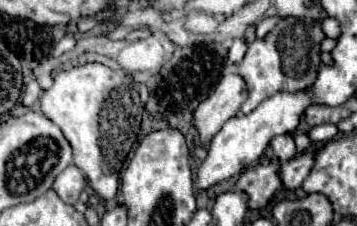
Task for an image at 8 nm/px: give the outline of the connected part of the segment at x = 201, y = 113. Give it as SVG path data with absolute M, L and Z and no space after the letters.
M235 73L223 75L213 95L195 109L195 127L199 131L199 143L207 145L209 137L213 137L213 133L217 133L227 119L237 115L245 99L245 81Z

